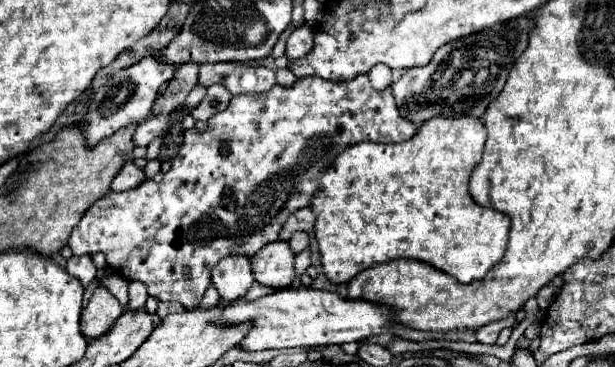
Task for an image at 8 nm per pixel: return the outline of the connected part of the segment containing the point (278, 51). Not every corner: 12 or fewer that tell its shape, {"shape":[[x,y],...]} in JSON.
{"shape":[[291,23],[279,36],[271,56],[273,58],[285,55],[286,42],[290,34],[298,27]]}

